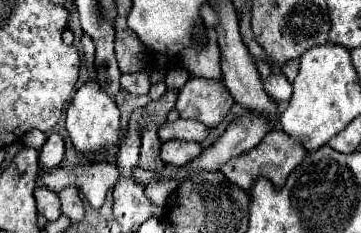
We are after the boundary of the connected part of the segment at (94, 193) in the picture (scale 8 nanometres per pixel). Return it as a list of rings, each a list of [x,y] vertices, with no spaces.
[[[96,163],[96,165],[86,165],[86,167],[58,167],[52,169],[46,175],[38,177],[38,185],[46,185],[52,191],[62,191],[68,185],[78,187],[86,201],[94,207],[100,209],[106,197],[106,191],[118,181],[120,173],[116,165],[110,163]]]

